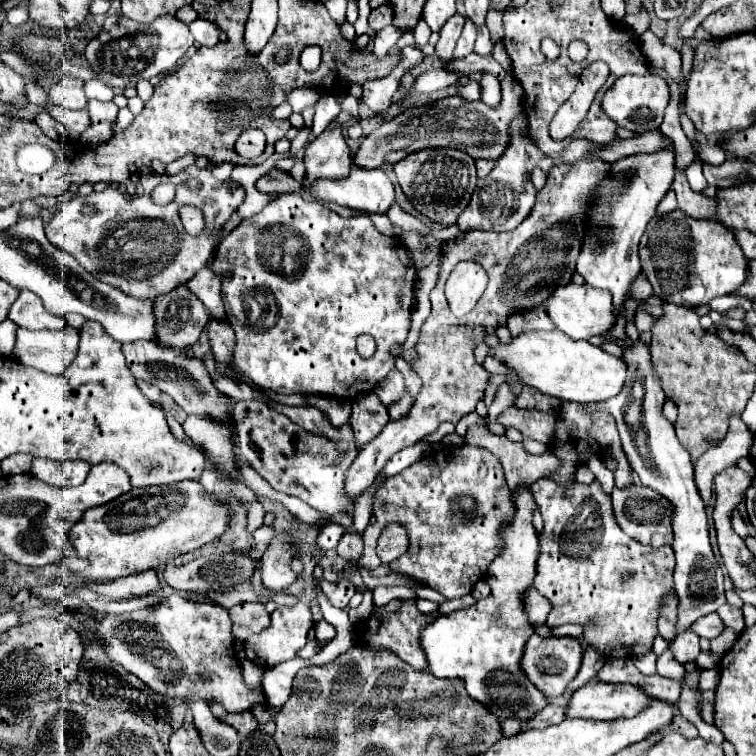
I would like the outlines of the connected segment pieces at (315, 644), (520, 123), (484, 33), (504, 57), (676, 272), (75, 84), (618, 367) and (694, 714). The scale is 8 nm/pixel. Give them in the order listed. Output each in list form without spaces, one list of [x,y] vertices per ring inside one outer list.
[[[314,637],[314,639],[310,639],[310,641],[306,643],[306,647],[300,649],[298,657],[312,657],[312,655],[316,655],[320,649],[324,649],[328,643],[330,643],[330,641],[320,641],[320,639]]]
[[[516,117],[512,119],[510,125],[510,137],[508,137],[508,147],[504,151],[504,155],[496,161],[494,169],[484,177],[478,179],[476,191],[466,207],[466,211],[458,217],[458,227],[462,233],[472,229],[472,205],[480,207],[484,213],[482,223],[490,223],[490,229],[494,231],[512,231],[514,227],[518,227],[532,211],[534,203],[536,203],[536,189],[530,181],[530,171],[528,171],[528,163],[530,159],[536,163],[544,157],[544,153],[534,145],[534,139],[528,135],[528,119],[526,117]]]
[[[482,23],[478,25],[478,39],[476,39],[476,53],[480,55],[488,55],[492,51],[492,41],[490,41],[490,33],[488,33],[488,27]]]
[[[496,43],[494,45],[494,51],[492,51],[492,57],[510,73],[512,71],[512,63],[508,63],[508,53],[504,51],[504,45],[502,43]]]
[[[680,209],[656,215],[640,241],[640,261],[654,295],[666,303],[696,307],[736,291],[746,281],[748,259],[734,235],[712,219],[692,219]]]
[[[62,77],[62,81],[56,83],[48,91],[48,95],[54,103],[68,107],[68,109],[86,109],[88,107],[88,99],[84,95],[84,81],[82,79]]]
[[[558,329],[520,333],[512,337],[510,343],[500,341],[496,347],[490,347],[488,355],[512,369],[524,387],[562,401],[606,401],[620,393],[626,379],[626,367],[620,357],[610,355],[588,341],[574,341]]]
[[[686,687],[682,689],[678,707],[680,707],[680,713],[682,713],[688,721],[692,721],[694,725],[696,725],[698,721],[702,721],[700,715],[698,715],[698,709],[696,709],[698,701],[700,701],[700,689],[686,689]]]

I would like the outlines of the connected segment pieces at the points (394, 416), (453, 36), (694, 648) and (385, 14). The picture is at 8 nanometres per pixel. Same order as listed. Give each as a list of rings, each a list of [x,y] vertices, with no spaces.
[[[406,393],[398,403],[394,403],[392,407],[388,407],[390,419],[392,419],[392,421],[398,421],[398,419],[406,417],[406,415],[408,415],[408,411],[410,411],[410,407],[412,407],[412,401],[414,401],[414,399]]]
[[[458,13],[452,15],[448,19],[448,23],[442,27],[440,39],[436,43],[436,55],[442,61],[442,65],[448,65],[452,61],[452,53],[454,53],[458,37],[462,33],[462,27],[464,27],[464,17],[458,15]]]
[[[692,629],[680,633],[680,635],[676,637],[676,641],[672,643],[672,651],[674,651],[674,657],[676,657],[680,663],[696,661],[698,653],[700,653],[698,635],[696,635]]]
[[[378,7],[368,17],[368,25],[376,31],[380,31],[382,27],[386,27],[390,23],[392,23],[392,7]]]

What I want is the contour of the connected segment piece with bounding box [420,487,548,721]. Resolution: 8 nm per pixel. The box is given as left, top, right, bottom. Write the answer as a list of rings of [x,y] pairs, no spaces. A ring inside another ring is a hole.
[[[520,487],[512,495],[516,515],[504,531],[504,551],[498,555],[486,573],[488,585],[496,587],[496,593],[478,601],[474,607],[454,611],[450,615],[438,615],[420,635],[424,647],[428,669],[436,677],[462,677],[466,681],[466,691],[472,699],[498,709],[496,715],[504,721],[508,717],[520,717],[528,721],[540,709],[548,705],[544,695],[526,679],[520,669],[520,659],[524,653],[524,643],[534,633],[522,605],[522,591],[534,581],[536,557],[540,551],[538,535],[532,527],[532,513],[536,501],[528,487]]]

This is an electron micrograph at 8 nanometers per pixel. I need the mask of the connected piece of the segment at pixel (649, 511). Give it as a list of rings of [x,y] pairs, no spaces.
[[[634,485],[630,489],[618,489],[614,487],[612,491],[612,505],[616,513],[618,525],[636,541],[652,547],[662,547],[672,543],[672,527],[670,527],[670,517],[672,517],[672,505],[658,495],[656,491],[648,487]]]

